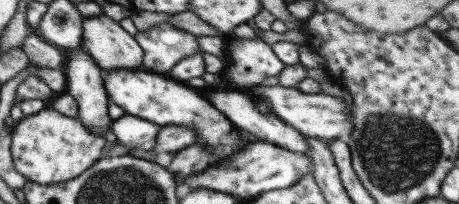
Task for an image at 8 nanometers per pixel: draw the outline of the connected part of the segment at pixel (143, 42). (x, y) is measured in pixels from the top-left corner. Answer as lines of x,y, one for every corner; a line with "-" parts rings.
160,22
148,31
137,32
134,40
142,47
144,67
158,73
168,71
182,57
198,53
196,39
168,22

